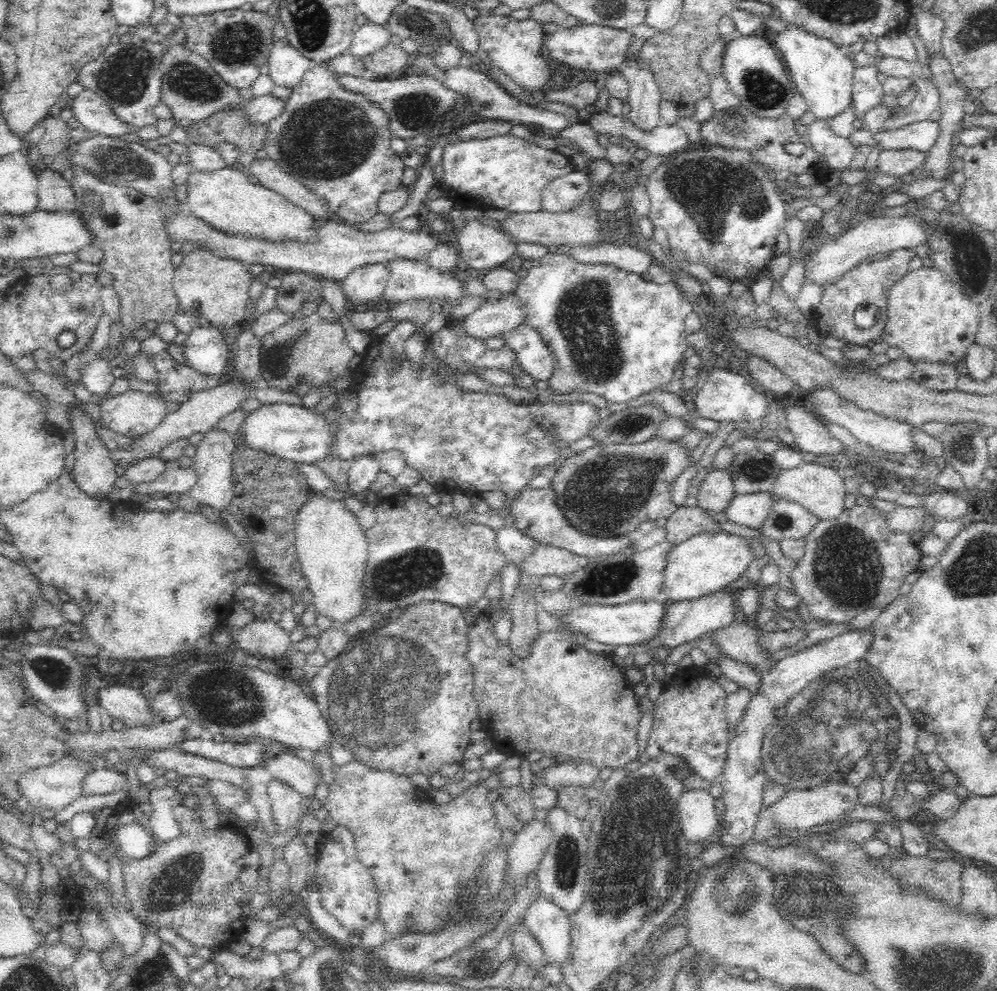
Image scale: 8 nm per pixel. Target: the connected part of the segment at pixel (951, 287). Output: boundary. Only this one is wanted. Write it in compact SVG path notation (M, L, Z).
M922 266L918 270L906 273L890 288L883 340L890 347L900 348L908 360L948 362L962 366L966 354L974 342L973 336L979 323L980 310L979 304L971 302L948 276L934 268Z

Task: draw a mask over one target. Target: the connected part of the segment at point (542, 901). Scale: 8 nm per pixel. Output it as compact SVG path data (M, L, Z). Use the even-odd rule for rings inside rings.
M539 890L526 910L525 923L542 944L546 965L560 968L569 953L569 916Z

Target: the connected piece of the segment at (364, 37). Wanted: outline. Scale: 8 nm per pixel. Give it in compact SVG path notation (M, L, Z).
M366 20L360 28L354 29L348 49L355 57L361 59L388 44L391 40L390 37L385 26Z

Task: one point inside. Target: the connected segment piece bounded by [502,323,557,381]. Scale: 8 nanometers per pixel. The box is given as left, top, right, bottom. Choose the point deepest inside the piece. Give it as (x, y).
(536, 358)

